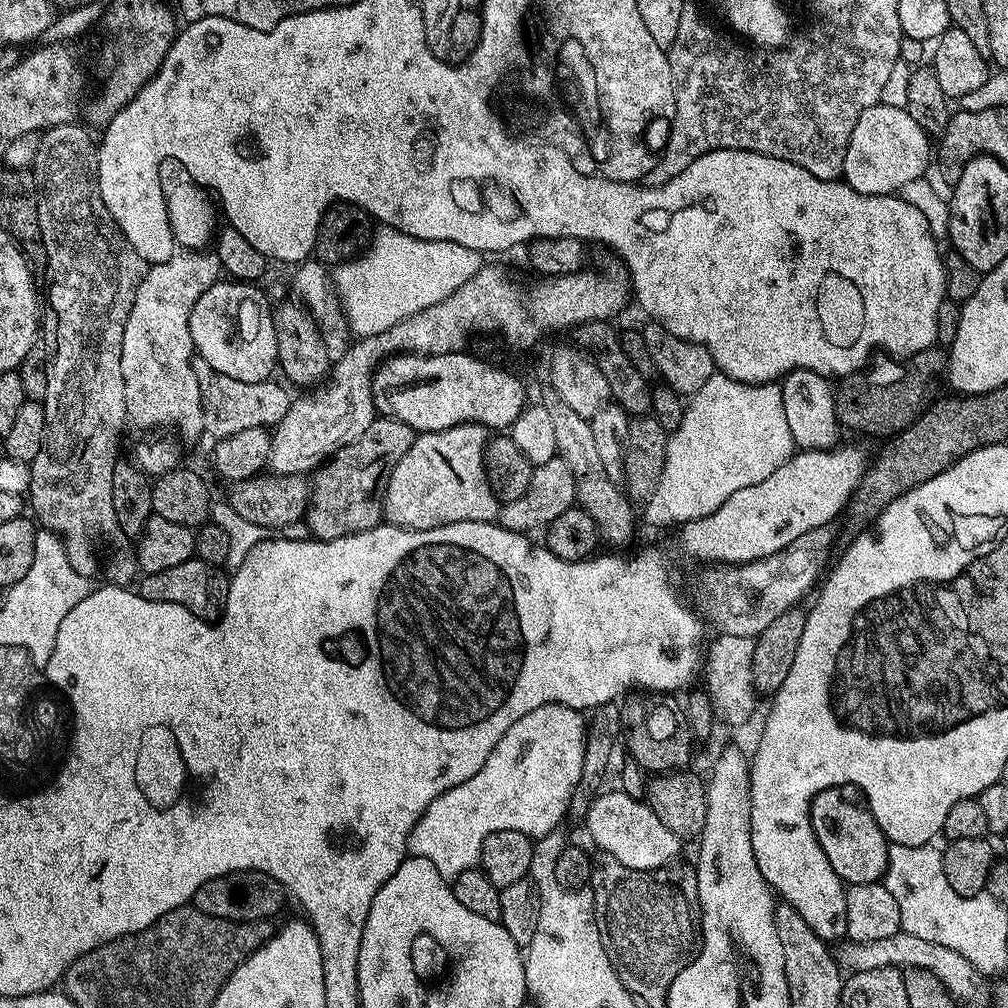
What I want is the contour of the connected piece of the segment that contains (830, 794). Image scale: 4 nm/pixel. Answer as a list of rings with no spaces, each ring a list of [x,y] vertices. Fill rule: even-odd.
[[[829,790],[819,792],[815,800],[812,801],[812,832],[816,840],[822,846],[826,854],[830,866],[836,871],[841,881],[845,885],[849,884],[875,884],[883,881],[884,873],[888,870],[888,850],[890,841],[884,835],[884,831],[878,826],[878,822],[872,817],[871,811],[867,807],[859,808],[856,804],[847,804],[842,797],[839,796],[839,791]]]

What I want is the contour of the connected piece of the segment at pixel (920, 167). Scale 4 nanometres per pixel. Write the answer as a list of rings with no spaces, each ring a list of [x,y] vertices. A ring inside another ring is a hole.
[[[876,104],[862,114],[844,163],[843,179],[855,192],[871,196],[890,196],[899,193],[906,182],[914,182],[925,175],[928,159],[933,159],[934,144],[928,141],[929,133],[908,113],[907,108]]]

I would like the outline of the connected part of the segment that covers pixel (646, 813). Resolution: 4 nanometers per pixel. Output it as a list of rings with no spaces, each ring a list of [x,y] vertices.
[[[624,791],[604,792],[588,808],[588,836],[599,851],[610,854],[634,870],[651,871],[673,861],[680,852],[681,837],[670,831],[643,799],[635,800]]]

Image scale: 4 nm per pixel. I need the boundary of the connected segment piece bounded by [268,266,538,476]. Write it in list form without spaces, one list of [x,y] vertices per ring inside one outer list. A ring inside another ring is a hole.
[[[477,267],[474,276],[458,286],[450,298],[442,298],[442,302],[390,326],[390,330],[382,334],[357,339],[356,345],[337,364],[335,361],[331,365],[326,379],[305,391],[308,392],[305,396],[297,395],[280,423],[275,425],[272,452],[268,455],[271,471],[284,476],[311,473],[339,448],[358,439],[378,419],[376,404],[372,401],[372,375],[380,360],[382,364],[397,354],[422,357],[454,354],[460,352],[460,346],[472,332],[500,330],[508,334],[512,342],[538,338],[537,321],[525,316],[519,301],[508,295],[504,282],[501,267]]]

